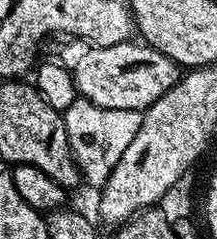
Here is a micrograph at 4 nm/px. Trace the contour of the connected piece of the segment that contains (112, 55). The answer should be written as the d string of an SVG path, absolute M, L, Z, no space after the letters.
M134 39L116 43L112 47L90 47L87 50L87 53L72 65L72 72L79 94L85 100L96 103L96 107L145 111L180 78L180 66L175 61Z

